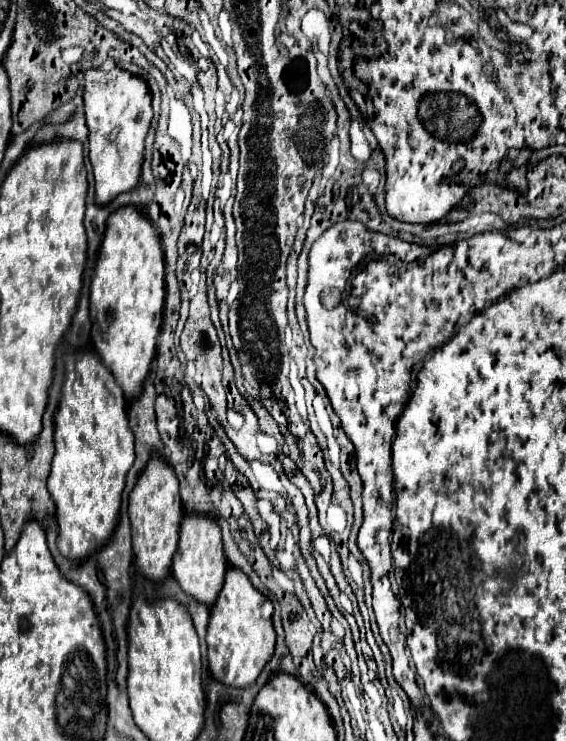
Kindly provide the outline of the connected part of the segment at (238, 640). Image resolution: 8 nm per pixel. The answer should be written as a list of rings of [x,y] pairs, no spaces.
[[[229,568],[225,574],[225,586],[217,602],[211,606],[207,626],[207,660],[215,680],[235,688],[247,688],[257,680],[275,650],[275,630],[271,618],[271,600],[265,598],[239,568]]]

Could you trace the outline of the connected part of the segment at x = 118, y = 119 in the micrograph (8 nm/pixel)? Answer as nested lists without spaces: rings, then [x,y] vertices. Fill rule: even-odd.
[[[89,68],[85,72],[85,88],[83,88],[83,108],[85,108],[85,118],[87,118],[87,128],[89,128],[89,160],[93,166],[93,176],[95,176],[95,202],[99,206],[111,202],[117,194],[129,192],[131,188],[137,186],[139,176],[141,176],[141,162],[143,162],[143,144],[145,144],[145,134],[149,130],[151,122],[151,94],[147,90],[147,84],[129,74],[127,70],[113,68],[109,72],[101,68]]]

